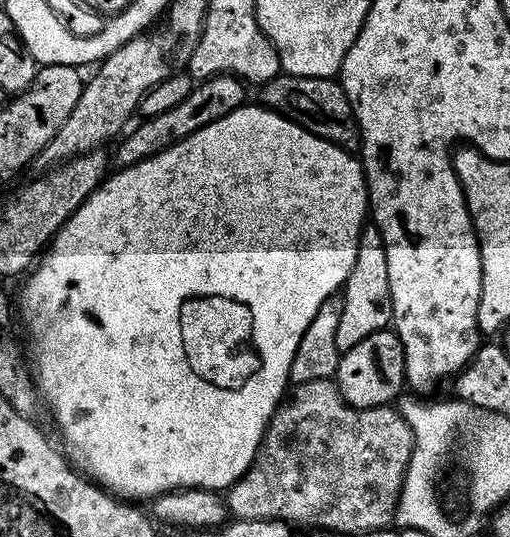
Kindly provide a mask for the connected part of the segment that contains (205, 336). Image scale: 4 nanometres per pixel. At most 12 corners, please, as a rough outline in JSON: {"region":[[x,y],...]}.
{"region":[[244,103],[118,168],[17,313],[66,456],[226,491],[367,179]]}

